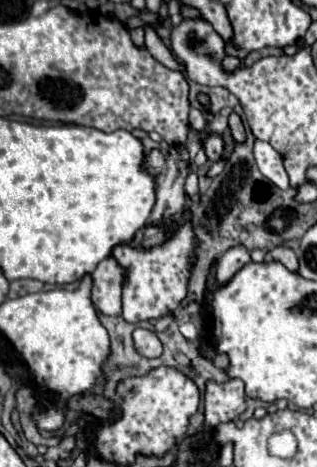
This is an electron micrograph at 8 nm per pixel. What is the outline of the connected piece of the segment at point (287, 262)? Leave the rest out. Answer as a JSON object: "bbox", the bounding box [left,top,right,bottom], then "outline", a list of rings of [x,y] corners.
{"bbox":[265,247,299,273],"outline":[[[275,247],[275,251],[269,251],[265,255],[265,263],[271,263],[271,261],[279,261],[283,263],[291,273],[297,273],[299,271],[299,263],[297,263],[297,257],[291,249],[287,247]]]}

